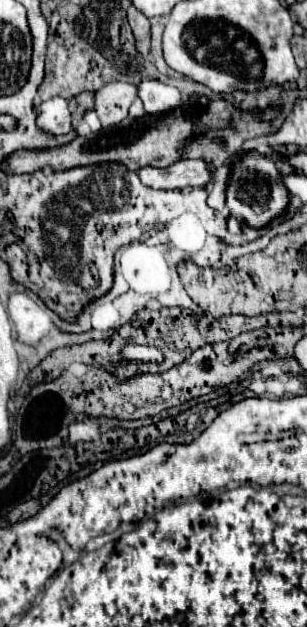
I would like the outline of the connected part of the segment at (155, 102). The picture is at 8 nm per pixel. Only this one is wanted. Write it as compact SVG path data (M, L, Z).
M143 78L139 82L139 98L145 104L145 110L149 114L155 112L167 112L171 108L175 108L175 104L181 104L181 94L175 86L165 84L161 80L155 78Z

